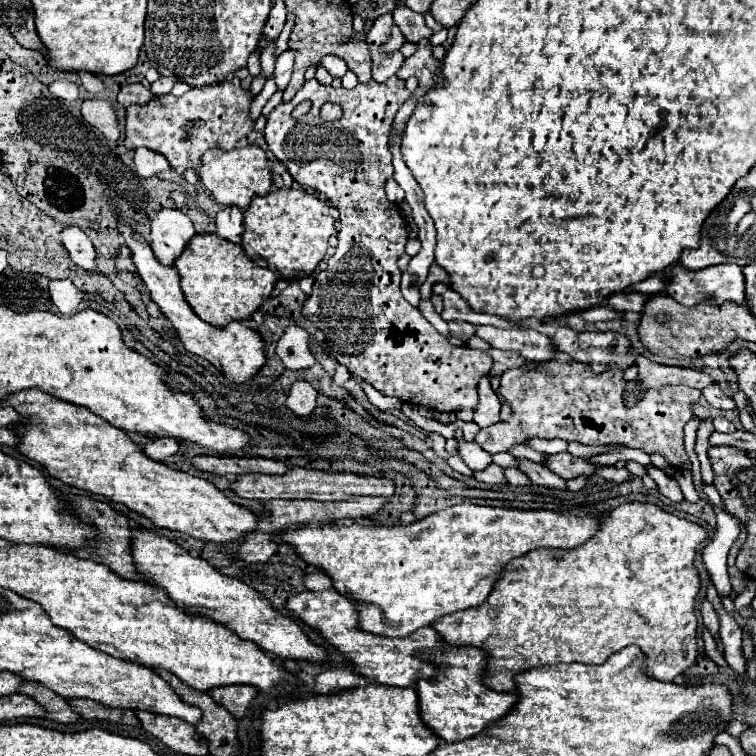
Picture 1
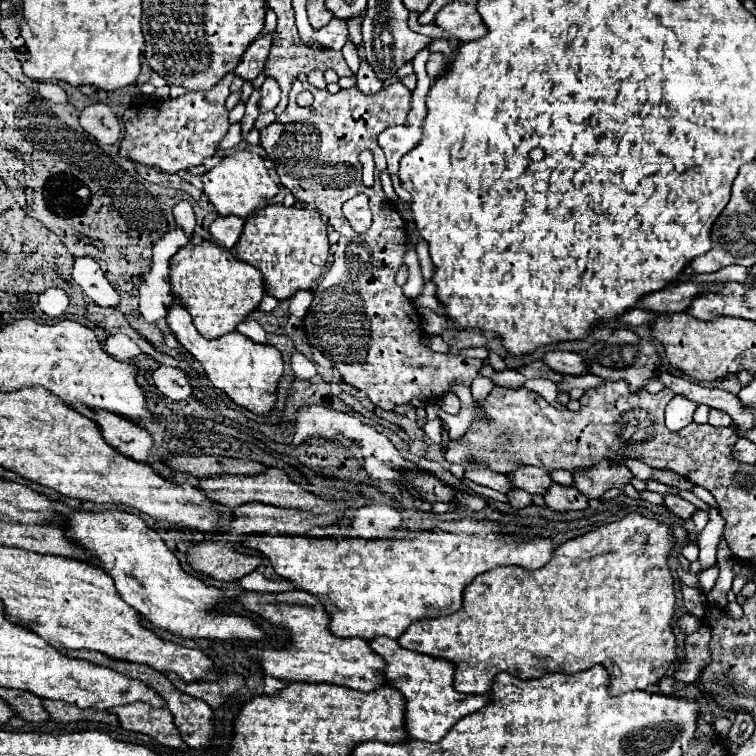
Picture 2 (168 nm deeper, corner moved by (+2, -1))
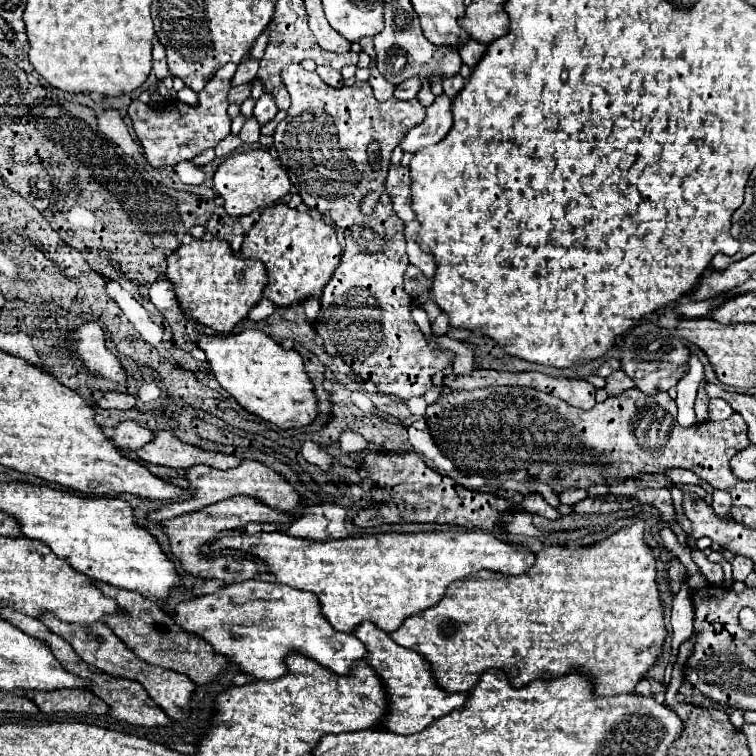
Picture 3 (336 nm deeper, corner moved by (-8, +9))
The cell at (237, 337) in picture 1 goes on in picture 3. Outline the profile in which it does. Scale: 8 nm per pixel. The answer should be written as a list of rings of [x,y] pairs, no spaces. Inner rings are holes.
[[[243,330],[239,334],[199,334],[197,346],[205,352],[217,382],[251,414],[261,416],[279,428],[305,426],[317,416],[317,398],[297,350],[285,350],[259,330]]]

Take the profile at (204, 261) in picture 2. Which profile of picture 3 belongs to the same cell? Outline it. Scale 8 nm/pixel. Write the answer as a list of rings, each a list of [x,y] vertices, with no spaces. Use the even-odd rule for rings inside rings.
[[[183,244],[167,258],[165,274],[173,282],[181,308],[217,334],[229,334],[241,320],[245,320],[249,310],[263,298],[267,286],[263,262],[239,258],[231,246]]]

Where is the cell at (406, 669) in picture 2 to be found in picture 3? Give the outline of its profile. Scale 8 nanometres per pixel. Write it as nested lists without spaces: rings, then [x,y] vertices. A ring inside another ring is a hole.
[[[363,622],[355,632],[353,632],[365,646],[367,646],[367,660],[383,678],[389,690],[389,716],[385,718],[385,728],[395,732],[395,734],[415,734],[431,726],[437,718],[461,708],[467,700],[467,692],[447,692],[443,690],[431,672],[431,664],[427,658],[415,650],[399,646],[385,630],[371,622]]]

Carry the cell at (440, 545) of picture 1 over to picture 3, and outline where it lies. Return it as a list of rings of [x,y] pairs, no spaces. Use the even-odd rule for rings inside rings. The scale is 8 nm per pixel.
[[[480,529],[410,534],[387,532],[327,542],[295,538],[287,532],[275,530],[253,536],[223,536],[211,546],[211,550],[221,548],[249,552],[271,564],[277,582],[315,592],[321,600],[323,616],[339,632],[351,632],[365,620],[377,624],[385,632],[393,632],[409,616],[435,606],[455,580],[483,568],[493,568],[505,574],[523,574],[535,564],[535,554],[527,546],[497,540],[493,534]]]

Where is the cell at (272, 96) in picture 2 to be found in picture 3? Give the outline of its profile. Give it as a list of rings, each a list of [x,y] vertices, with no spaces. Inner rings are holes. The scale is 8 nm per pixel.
[[[263,92],[261,94],[261,98],[257,100],[257,104],[255,104],[255,118],[259,120],[259,124],[265,124],[265,122],[269,122],[275,114],[277,114],[277,102],[275,102],[275,96],[273,94],[269,94],[269,92]]]

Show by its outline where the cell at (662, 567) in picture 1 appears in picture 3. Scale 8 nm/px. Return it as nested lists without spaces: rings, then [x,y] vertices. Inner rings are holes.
[[[637,520],[633,526],[627,526],[627,528],[621,528],[621,530],[613,532],[609,538],[605,538],[601,542],[595,542],[593,546],[581,546],[577,550],[571,550],[567,546],[547,546],[547,548],[543,548],[537,554],[535,566],[531,566],[531,570],[525,572],[525,574],[507,576],[507,574],[493,572],[493,570],[481,570],[481,572],[475,572],[475,574],[459,580],[459,582],[453,582],[449,586],[445,598],[437,606],[427,608],[425,612],[407,618],[399,630],[391,632],[391,638],[395,638],[395,642],[399,646],[405,646],[405,648],[411,648],[411,650],[415,648],[415,652],[423,654],[431,662],[437,682],[445,690],[449,690],[449,692],[467,692],[467,690],[473,690],[479,684],[479,678],[487,670],[501,668],[501,670],[505,670],[509,674],[513,686],[525,686],[527,682],[537,680],[537,678],[551,680],[551,678],[559,678],[559,676],[569,674],[569,672],[583,672],[583,674],[593,674],[595,676],[595,684],[597,684],[595,692],[599,696],[629,694],[629,692],[635,690],[637,682],[641,682],[645,678],[645,674],[661,658],[661,654],[663,654],[663,642],[665,642],[665,636],[667,636],[665,618],[663,618],[665,604],[661,600],[659,584],[655,580],[655,572],[657,572],[657,566],[655,566],[653,548],[645,544],[645,520]]]

